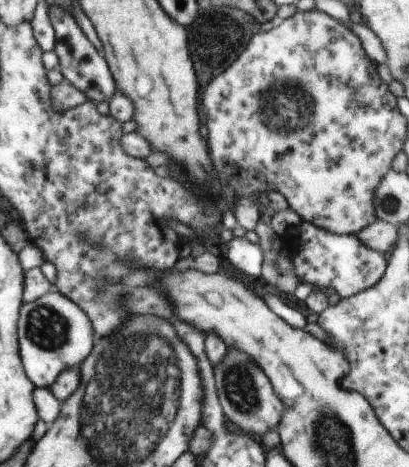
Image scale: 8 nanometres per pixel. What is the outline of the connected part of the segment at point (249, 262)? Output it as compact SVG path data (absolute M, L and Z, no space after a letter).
M244 237L233 238L222 249L222 258L226 259L232 267L250 277L261 276L263 254L257 244L246 241Z

